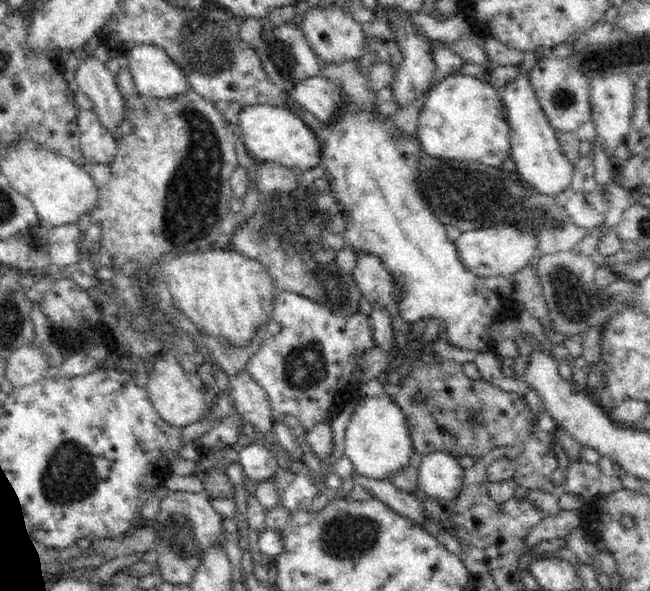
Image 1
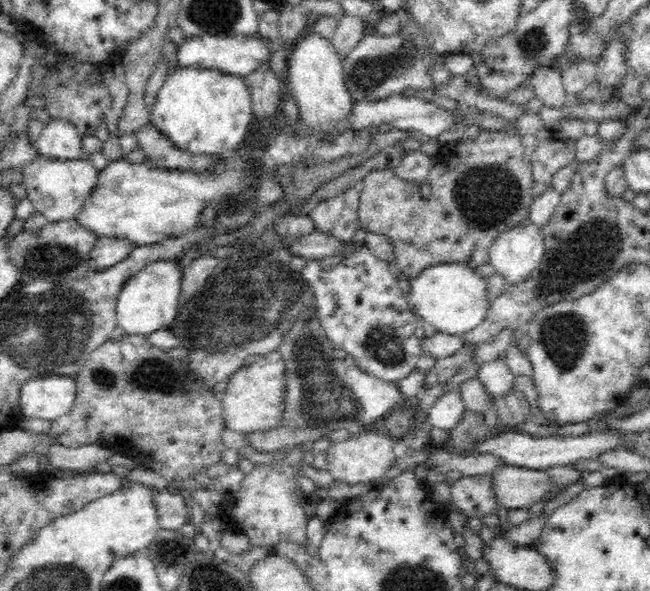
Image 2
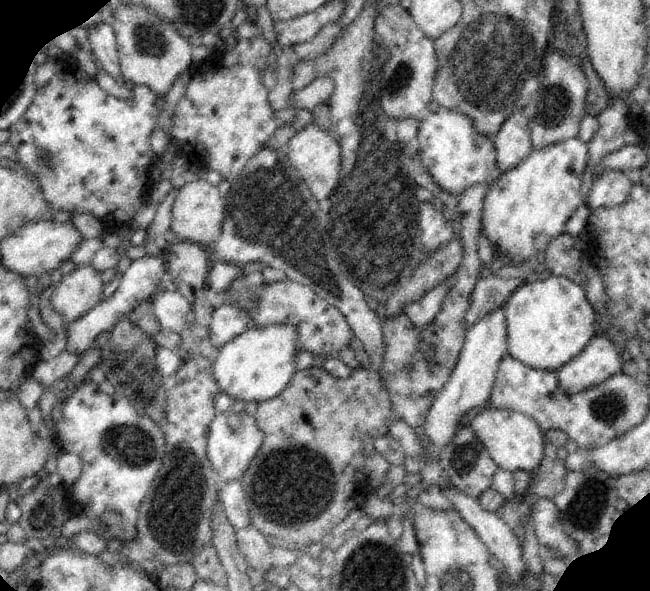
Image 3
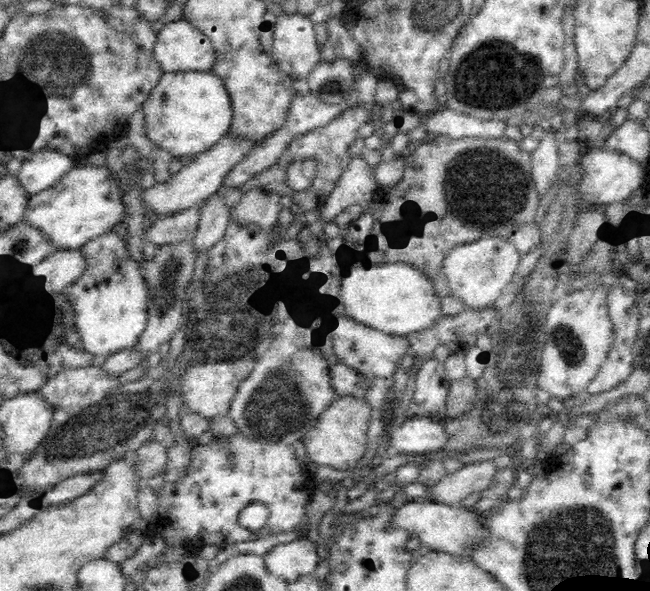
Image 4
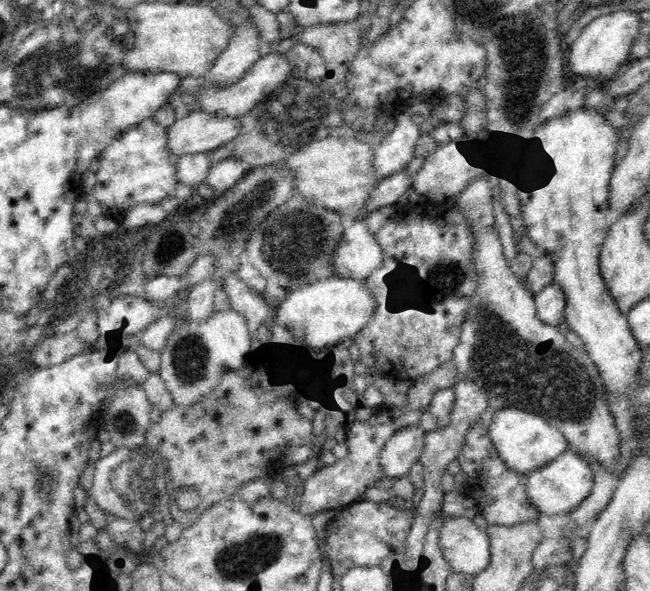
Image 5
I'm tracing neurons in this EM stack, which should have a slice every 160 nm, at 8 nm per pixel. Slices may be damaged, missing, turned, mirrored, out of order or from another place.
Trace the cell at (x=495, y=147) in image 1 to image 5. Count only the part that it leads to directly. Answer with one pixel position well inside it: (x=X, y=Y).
(x=524, y=442)

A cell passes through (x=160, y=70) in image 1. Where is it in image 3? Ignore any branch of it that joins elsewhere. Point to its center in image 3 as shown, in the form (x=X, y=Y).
(x=435, y=7)

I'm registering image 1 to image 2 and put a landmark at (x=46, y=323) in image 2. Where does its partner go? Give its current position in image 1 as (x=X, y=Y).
(x=210, y=40)

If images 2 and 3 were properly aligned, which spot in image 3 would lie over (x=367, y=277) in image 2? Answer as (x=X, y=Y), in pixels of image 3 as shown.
(x=310, y=339)

